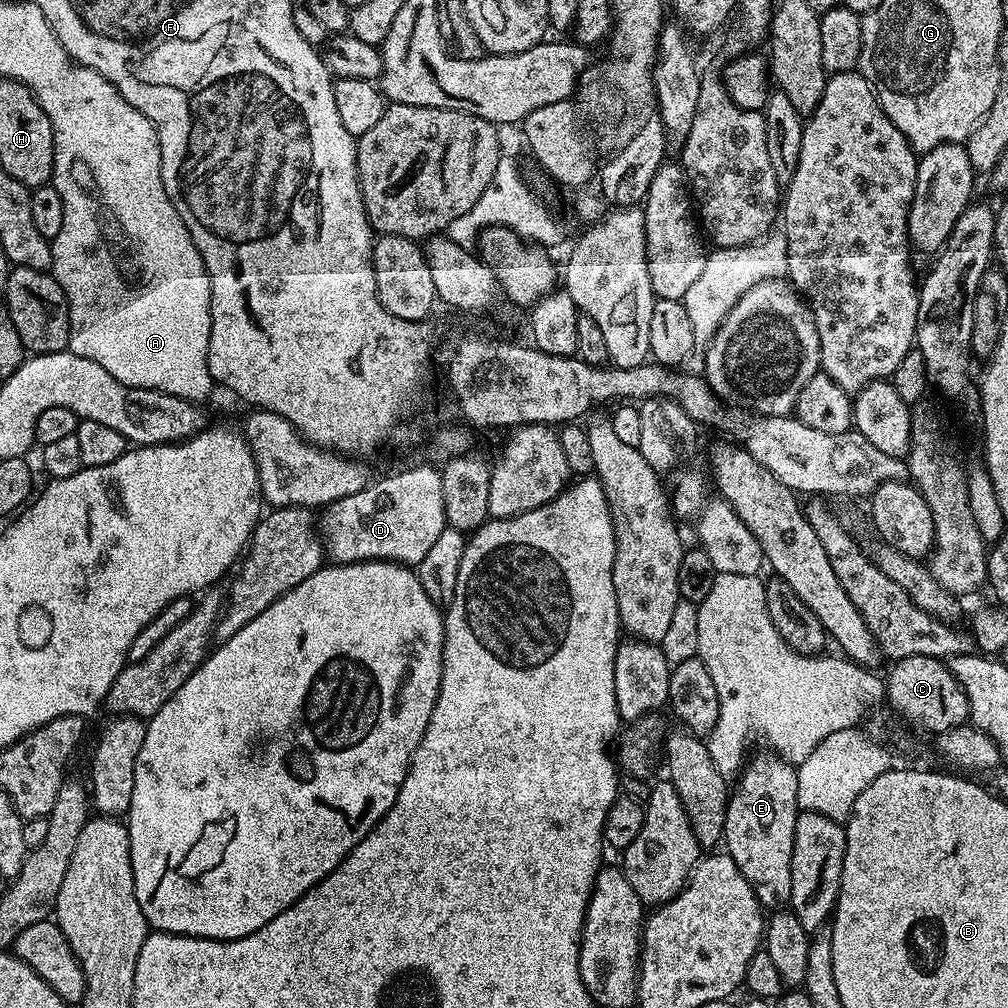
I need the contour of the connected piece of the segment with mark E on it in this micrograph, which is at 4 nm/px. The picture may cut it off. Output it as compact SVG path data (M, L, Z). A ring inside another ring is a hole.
M771 750L760 752L749 759L739 773L736 786L731 789L728 797L728 813L725 818L723 847L727 855L734 858L738 870L752 883L758 902L765 909L780 910L788 904L790 898L790 862L794 850L794 826L798 809L798 778L796 768L787 764L782 757Z

